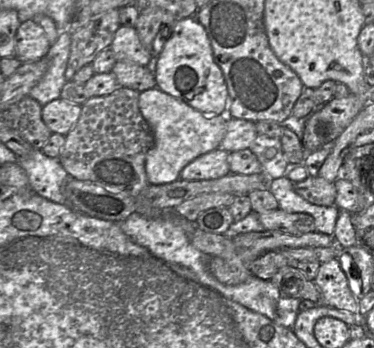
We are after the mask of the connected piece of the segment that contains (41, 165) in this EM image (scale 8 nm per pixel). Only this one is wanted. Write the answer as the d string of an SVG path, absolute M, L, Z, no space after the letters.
M33 149L27 156L19 158L18 163L27 174L34 193L52 202L68 205L63 183L71 176L58 158L51 158L42 150Z

